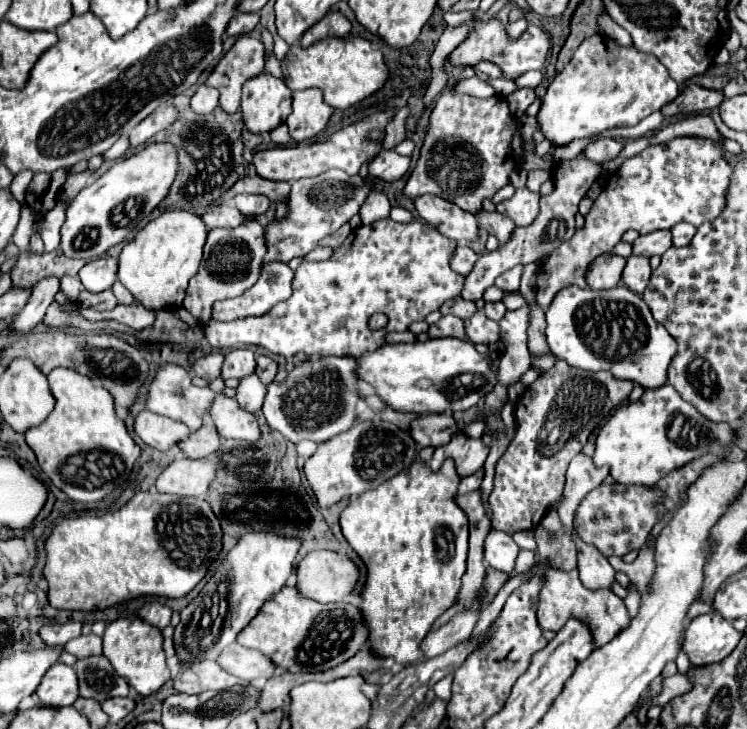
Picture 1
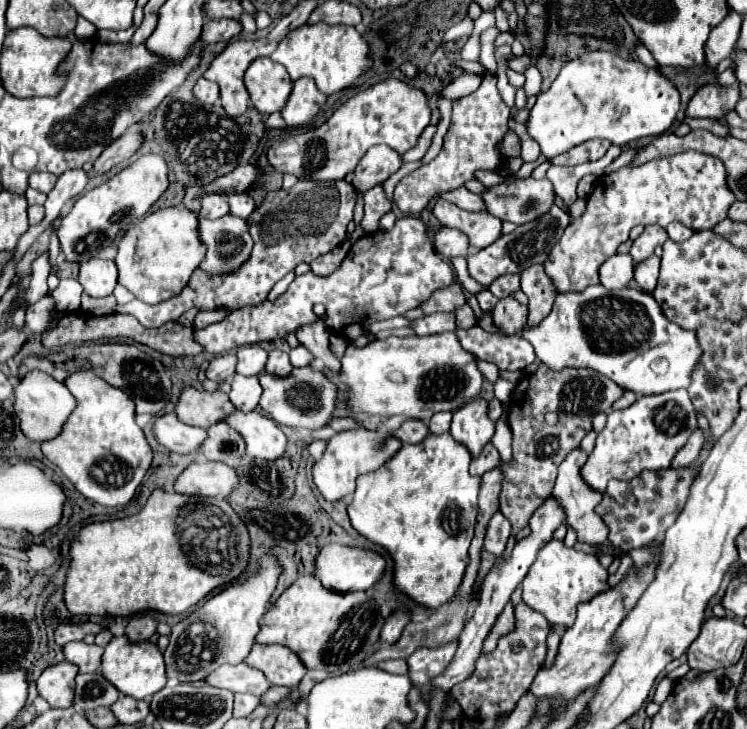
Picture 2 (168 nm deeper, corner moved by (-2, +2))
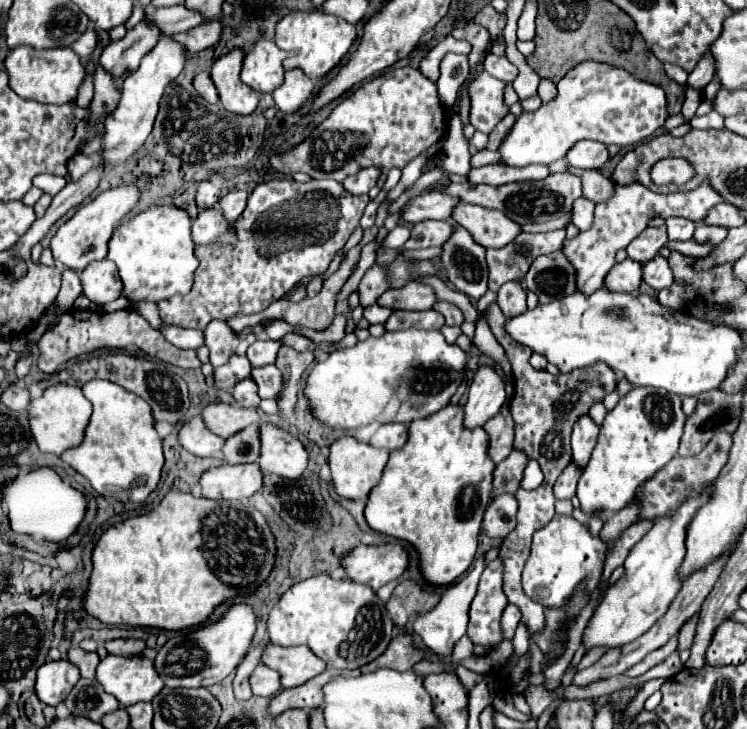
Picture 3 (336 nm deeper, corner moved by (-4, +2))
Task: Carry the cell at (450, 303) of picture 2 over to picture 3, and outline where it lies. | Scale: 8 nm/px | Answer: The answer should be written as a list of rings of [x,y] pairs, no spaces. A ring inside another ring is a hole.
[[[407,283],[405,287],[399,289],[389,289],[377,297],[377,303],[381,307],[389,309],[407,309],[407,311],[423,311],[431,309],[433,303],[437,301],[433,289],[423,283]]]

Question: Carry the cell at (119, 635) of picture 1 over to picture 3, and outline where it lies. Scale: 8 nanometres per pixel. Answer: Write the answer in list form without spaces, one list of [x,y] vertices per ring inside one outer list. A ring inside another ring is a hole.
[[[107,655],[97,665],[97,681],[109,695],[117,697],[121,707],[151,701],[163,689],[163,681],[153,669],[153,661],[145,657]]]

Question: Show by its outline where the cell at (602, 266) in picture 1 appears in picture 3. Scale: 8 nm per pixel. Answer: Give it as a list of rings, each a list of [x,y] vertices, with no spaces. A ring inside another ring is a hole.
[[[625,259],[607,273],[605,287],[613,293],[635,293],[641,285],[641,269],[643,265],[633,259]]]

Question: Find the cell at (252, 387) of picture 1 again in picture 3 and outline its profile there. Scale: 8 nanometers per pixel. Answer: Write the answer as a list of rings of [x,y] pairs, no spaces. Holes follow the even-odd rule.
[[[251,377],[239,381],[233,387],[233,399],[241,405],[241,407],[259,407],[259,395],[257,395],[257,385],[251,381]]]

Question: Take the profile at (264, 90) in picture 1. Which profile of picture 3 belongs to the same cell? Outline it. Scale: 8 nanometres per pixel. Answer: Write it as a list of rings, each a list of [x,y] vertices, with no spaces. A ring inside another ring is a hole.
[[[257,41],[251,51],[245,51],[241,81],[259,93],[273,93],[277,85],[281,85],[281,77],[285,73],[283,59],[287,55],[273,41]]]

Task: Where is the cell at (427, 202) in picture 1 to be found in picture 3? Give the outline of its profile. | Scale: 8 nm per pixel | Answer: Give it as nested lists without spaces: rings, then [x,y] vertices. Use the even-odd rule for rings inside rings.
[[[457,205],[451,215],[453,221],[463,225],[473,239],[491,249],[491,247],[505,247],[521,233],[521,227],[511,221],[505,213],[495,209],[485,209],[479,205]]]

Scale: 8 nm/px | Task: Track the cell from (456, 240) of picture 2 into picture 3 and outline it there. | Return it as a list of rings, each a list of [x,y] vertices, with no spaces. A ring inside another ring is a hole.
[[[421,221],[413,225],[411,237],[405,243],[405,249],[423,249],[423,247],[441,247],[445,237],[453,231],[449,221]]]

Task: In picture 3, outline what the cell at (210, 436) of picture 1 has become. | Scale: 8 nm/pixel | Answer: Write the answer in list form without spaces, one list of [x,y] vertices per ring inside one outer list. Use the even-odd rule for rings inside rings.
[[[249,425],[249,429],[243,429],[227,439],[223,453],[227,463],[255,463],[259,459],[259,449],[259,427]]]

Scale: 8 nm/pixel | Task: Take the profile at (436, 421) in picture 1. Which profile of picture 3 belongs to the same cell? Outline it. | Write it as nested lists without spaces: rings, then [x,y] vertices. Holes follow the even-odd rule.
[[[389,423],[389,425],[381,425],[373,433],[373,437],[369,439],[369,445],[377,449],[393,451],[393,449],[401,449],[405,441],[407,441],[407,427],[401,423]]]

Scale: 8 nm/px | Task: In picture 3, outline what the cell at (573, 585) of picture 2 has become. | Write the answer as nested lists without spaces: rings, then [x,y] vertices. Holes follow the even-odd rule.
[[[555,515],[543,529],[533,535],[531,555],[523,569],[523,591],[543,607],[565,609],[573,589],[579,583],[589,585],[593,591],[599,583],[605,563],[605,543],[593,537],[589,527],[581,525],[571,515]]]

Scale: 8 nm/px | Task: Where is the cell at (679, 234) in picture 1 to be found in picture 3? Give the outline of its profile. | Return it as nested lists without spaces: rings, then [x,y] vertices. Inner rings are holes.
[[[669,217],[667,219],[667,235],[669,239],[679,239],[679,241],[687,241],[693,237],[695,231],[695,223],[683,217]]]

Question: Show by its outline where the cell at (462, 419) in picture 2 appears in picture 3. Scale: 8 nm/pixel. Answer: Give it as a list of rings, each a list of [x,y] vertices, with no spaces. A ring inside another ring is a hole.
[[[479,367],[469,385],[469,399],[465,405],[465,427],[481,427],[493,413],[499,413],[507,401],[505,383],[493,367]]]

